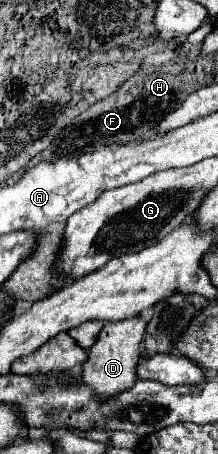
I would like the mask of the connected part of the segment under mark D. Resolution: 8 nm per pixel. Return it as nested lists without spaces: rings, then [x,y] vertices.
[[[139,316],[105,324],[99,340],[89,350],[87,362],[83,364],[83,380],[97,392],[97,396],[101,400],[131,388],[131,384],[137,380],[135,368],[137,368],[137,360],[141,356],[139,342],[143,338],[143,332],[145,332],[145,322]]]

